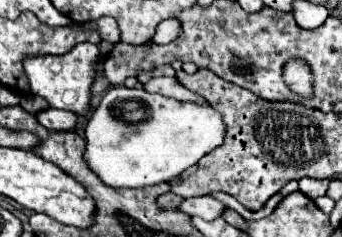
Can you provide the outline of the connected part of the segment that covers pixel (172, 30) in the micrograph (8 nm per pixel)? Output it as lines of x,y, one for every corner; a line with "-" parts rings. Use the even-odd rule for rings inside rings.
167,19
167,21
161,21
161,25
157,25
157,33
153,35
151,41
157,43
157,45
167,45
177,37
177,33
179,33
177,21

